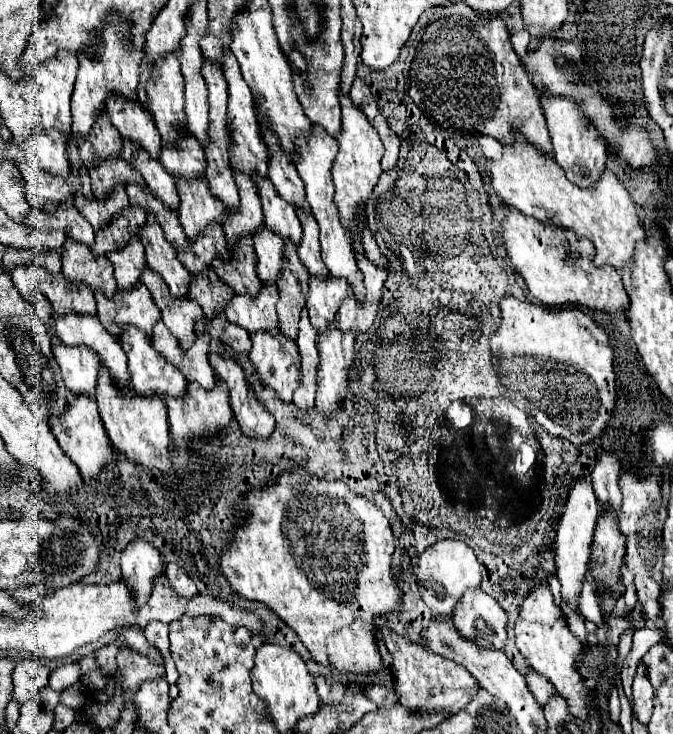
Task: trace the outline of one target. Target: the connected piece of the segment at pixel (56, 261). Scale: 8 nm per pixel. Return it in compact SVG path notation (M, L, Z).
M45 253L43 255L43 265L47 271L55 273L55 275L61 275L61 255L57 253Z

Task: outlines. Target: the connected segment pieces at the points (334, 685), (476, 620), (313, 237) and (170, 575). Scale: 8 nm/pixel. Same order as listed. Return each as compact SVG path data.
M315 677L315 685L317 685L317 693L321 697L321 703L333 703L333 705L337 705L343 699L345 685L341 685L339 681Z
M481 589L467 591L457 603L453 623L461 637L473 641L481 649L505 649L507 613L497 601Z
M297 209L297 213L299 213L301 225L303 225L303 241L297 249L299 259L307 267L309 275L325 281L329 277L329 269L325 269L325 263L321 259L321 247L319 247L319 237L317 237L317 221L311 215L301 213L299 209Z
M167 563L165 577L169 581L169 587L175 589L175 593L179 597L195 597L197 595L195 583L191 581L191 577L177 563Z

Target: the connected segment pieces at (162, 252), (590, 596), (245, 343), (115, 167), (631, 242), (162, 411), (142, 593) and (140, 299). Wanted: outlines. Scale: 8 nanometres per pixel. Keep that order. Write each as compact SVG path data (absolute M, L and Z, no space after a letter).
M147 217L145 233L141 233L147 267L157 271L163 277L163 281L167 283L167 287L175 299L183 299L189 291L191 275L177 261L177 251L165 241L165 237L161 233L161 225L157 225L157 231L149 231L149 227L153 227L155 223L157 221L153 221L153 217Z
M591 576L582 587L579 598L579 609L585 619L593 622L597 627L606 627L604 617L600 611L599 603L595 597L594 582Z
M225 323L223 325L223 333L225 333L225 339L229 339L229 345L235 353L239 355L247 355L249 349L251 349L251 337L245 329L233 325L233 323Z
M117 157L117 161L107 161L105 165L97 165L97 169L93 169L93 173L89 175L91 175L93 193L99 201L107 199L117 185L137 183L139 187L145 187L141 173L137 173L135 169L129 169L129 165L125 165L121 157Z
M517 139L513 147L503 147L501 161L487 161L487 175L495 191L503 201L525 215L533 215L541 221L553 221L573 231L579 237L587 237L595 245L595 265L611 265L615 269L625 267L635 253L635 245L645 241L645 227L637 217L637 205L629 197L623 183L615 173L605 171L597 187L581 189L565 177L563 169L549 157L537 153L523 139Z
M101 367L101 379L97 383L97 405L99 413L105 425L105 431L109 433L109 439L113 441L113 447L125 455L127 461L133 465L145 467L149 473L169 473L171 469L171 439L169 439L169 421L167 421L167 407L161 401L161 397L137 397L133 391L119 393L113 387L113 379L109 377L109 371Z
M145 539L131 541L121 555L121 571L123 581L131 591L133 603L145 605L151 597L155 579L161 577L163 571L159 551Z
M145 285L133 289L133 293L117 293L113 301L103 297L103 293L95 293L95 301L97 319L115 339L119 339L121 331L129 325L141 329L151 339L153 327L161 321L161 313Z

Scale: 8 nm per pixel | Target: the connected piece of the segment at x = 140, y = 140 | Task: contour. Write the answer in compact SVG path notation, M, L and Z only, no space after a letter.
M109 101L107 117L111 125L119 131L121 139L131 139L143 147L151 159L161 155L161 137L157 137L157 127L153 119L141 109L137 101Z

